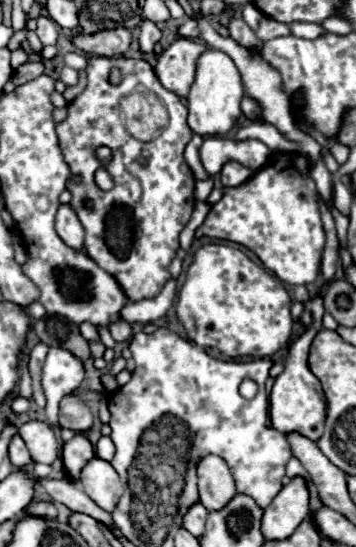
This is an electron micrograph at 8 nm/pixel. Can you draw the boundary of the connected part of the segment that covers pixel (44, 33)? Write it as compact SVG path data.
M38 16L38 28L36 28L36 34L40 38L42 44L56 44L58 40L58 28L56 28L56 22L50 20L48 16Z

